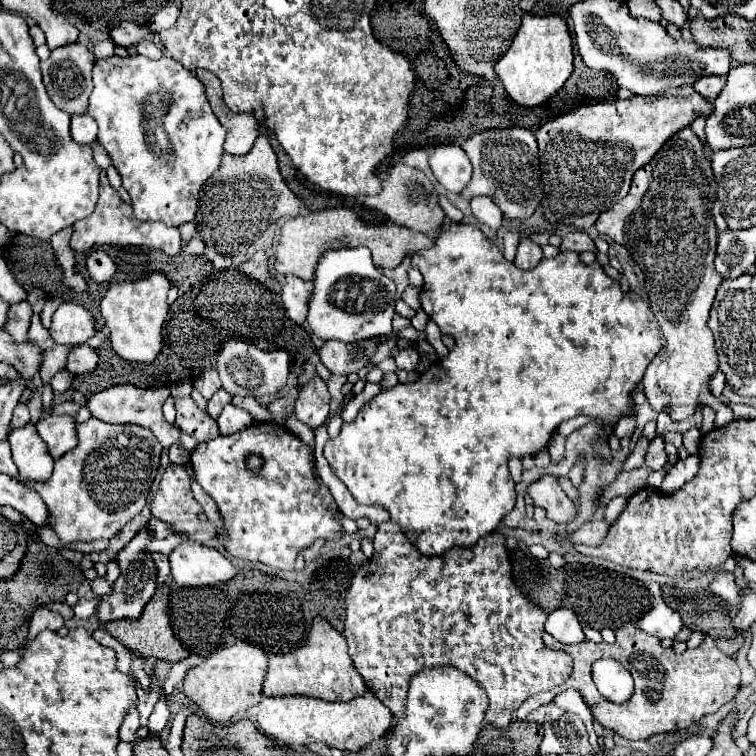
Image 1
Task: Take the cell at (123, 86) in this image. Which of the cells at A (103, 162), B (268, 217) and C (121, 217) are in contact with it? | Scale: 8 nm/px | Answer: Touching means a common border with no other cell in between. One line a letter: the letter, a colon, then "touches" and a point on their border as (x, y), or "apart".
A: touches (105, 150)
B: touches (204, 184)
C: touches (150, 220)

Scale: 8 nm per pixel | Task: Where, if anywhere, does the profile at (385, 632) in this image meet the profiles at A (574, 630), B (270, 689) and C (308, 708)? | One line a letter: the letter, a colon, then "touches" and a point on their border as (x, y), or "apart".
A: touches (544, 622)
B: touches (353, 661)
C: touches (380, 700)

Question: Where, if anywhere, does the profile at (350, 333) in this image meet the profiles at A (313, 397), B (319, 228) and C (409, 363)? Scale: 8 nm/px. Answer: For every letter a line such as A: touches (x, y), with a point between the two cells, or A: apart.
A: apart
B: touches (347, 247)
C: apart

